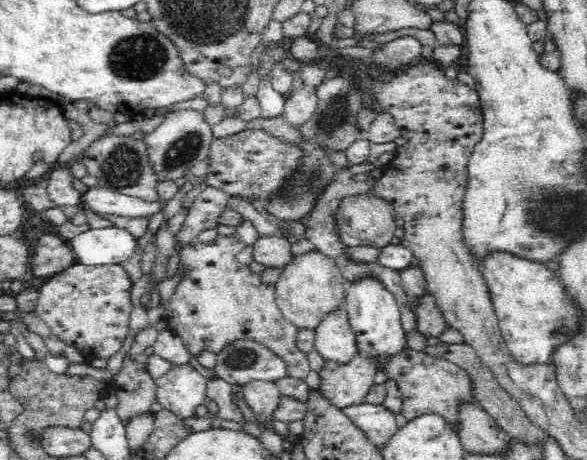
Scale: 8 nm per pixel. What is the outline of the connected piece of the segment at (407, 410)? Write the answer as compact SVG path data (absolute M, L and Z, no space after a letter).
M407 348L400 354L391 357L384 371L399 388L402 397L401 416L406 419L406 422L414 420L414 417L422 416L423 413L438 413L445 417L457 432L456 417L459 413L459 403L456 401L461 398L461 400L477 404L468 373L449 360L432 357L426 352Z

